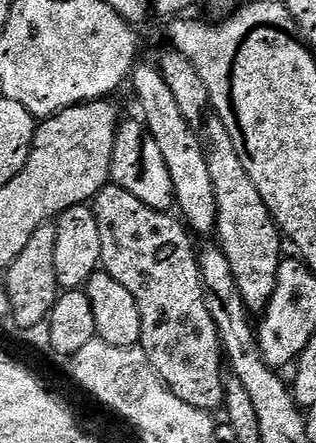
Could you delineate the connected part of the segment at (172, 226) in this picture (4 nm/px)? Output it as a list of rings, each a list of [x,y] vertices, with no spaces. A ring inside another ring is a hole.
[[[107,184],[92,199],[92,205],[96,224],[100,224],[101,269],[112,276],[112,280],[120,280],[120,284],[132,292],[132,300],[136,300],[140,308],[140,349],[148,356],[163,384],[173,394],[180,396],[184,404],[192,404],[192,408],[207,412],[221,411],[226,400],[222,341],[216,320],[212,318],[212,312],[208,312],[196,246],[194,250],[195,239],[191,231],[177,217],[174,219],[173,213],[148,208],[148,204],[136,200],[132,192],[124,192],[124,188],[113,184]]]

